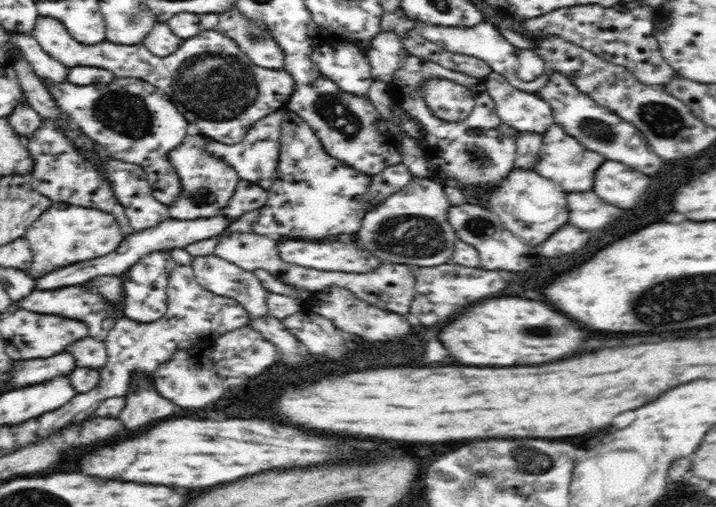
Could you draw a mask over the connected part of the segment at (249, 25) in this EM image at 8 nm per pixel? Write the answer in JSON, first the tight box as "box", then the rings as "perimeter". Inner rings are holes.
{"box":[216,6,284,70],"perimeter":[[[235,6],[218,13],[218,18],[216,30],[234,39],[236,45],[256,66],[270,70],[284,70],[282,49],[261,22],[249,21]]]}

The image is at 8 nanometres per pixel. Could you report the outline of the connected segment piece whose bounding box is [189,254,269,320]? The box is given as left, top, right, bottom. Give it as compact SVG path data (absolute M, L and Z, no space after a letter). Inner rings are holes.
M216 254L194 257L192 264L189 266L192 267L196 280L206 290L218 296L227 296L235 300L240 306L244 307L244 310L248 313L249 320L256 320L260 316L269 314L266 306L266 288L260 283L253 271L244 270Z

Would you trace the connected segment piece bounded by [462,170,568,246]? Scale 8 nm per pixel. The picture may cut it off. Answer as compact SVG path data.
M512 170L512 174L506 174L506 178L502 180L500 188L494 186L486 192L467 192L462 188L462 193L466 194L468 202L480 204L498 214L503 226L530 246L542 244L546 238L556 233L560 226L568 224L566 192L562 192L560 186L556 186L548 178L542 178L536 172Z

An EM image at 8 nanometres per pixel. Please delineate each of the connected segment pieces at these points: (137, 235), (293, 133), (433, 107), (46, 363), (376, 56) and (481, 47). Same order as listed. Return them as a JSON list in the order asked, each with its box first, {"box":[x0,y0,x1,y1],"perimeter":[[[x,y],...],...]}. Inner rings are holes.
[{"box":[34,215,233,290],"perimeter":[[[220,215],[213,218],[200,218],[194,221],[180,221],[170,218],[158,226],[132,232],[123,238],[123,241],[120,242],[120,246],[117,246],[116,250],[113,250],[110,254],[106,254],[106,256],[92,258],[84,262],[76,262],[72,266],[64,266],[64,268],[50,272],[50,274],[34,278],[36,288],[40,290],[54,290],[65,286],[82,285],[84,282],[88,282],[88,280],[92,280],[92,278],[98,276],[122,276],[130,266],[134,266],[136,262],[140,262],[140,258],[144,258],[146,254],[152,254],[152,252],[169,252],[170,250],[174,250],[174,248],[186,249],[189,244],[217,237],[233,222]]]},{"box":[252,112,374,241],"perimeter":[[[286,112],[281,127],[276,177],[268,189],[267,201],[260,208],[261,216],[252,226],[253,232],[308,241],[358,232],[364,216],[374,207],[366,199],[373,175],[352,170],[331,157],[316,137],[315,130],[294,112]]]},{"box":[420,79,474,122],"perimeter":[[[446,79],[426,81],[420,91],[428,109],[448,122],[463,121],[474,108],[474,94],[466,86]]]},{"box":[14,351,77,388],"perimeter":[[[62,351],[62,354],[56,354],[50,358],[44,358],[44,360],[16,360],[16,366],[14,366],[14,388],[20,388],[20,386],[30,386],[30,384],[38,384],[38,382],[46,382],[52,380],[52,378],[58,378],[58,376],[69,376],[72,370],[77,368],[76,359],[72,357],[72,354],[68,354],[66,351]]]},{"box":[366,31,410,84],"perimeter":[[[380,31],[372,44],[366,49],[373,79],[390,84],[396,70],[402,68],[404,58],[410,56],[408,49],[400,43],[400,37],[394,31]]]},{"box":[416,21,550,94],"perimeter":[[[416,21],[416,25],[418,25],[418,33],[426,38],[426,40],[434,42],[434,44],[441,46],[447,51],[480,58],[481,61],[486,62],[490,68],[494,69],[493,72],[501,74],[506,78],[507,82],[512,82],[512,86],[518,88],[518,90],[528,90],[530,94],[534,94],[534,92],[542,90],[550,82],[549,72],[538,76],[538,78],[530,82],[526,82],[518,77],[518,49],[504,35],[500,34],[498,28],[492,23],[482,21],[480,24],[472,26],[472,28],[464,28],[463,26],[434,26],[420,21]]]}]

